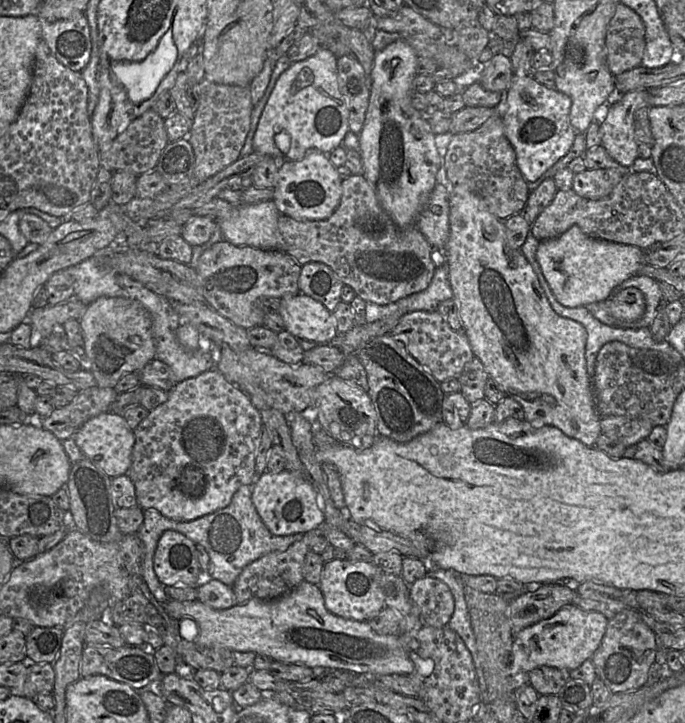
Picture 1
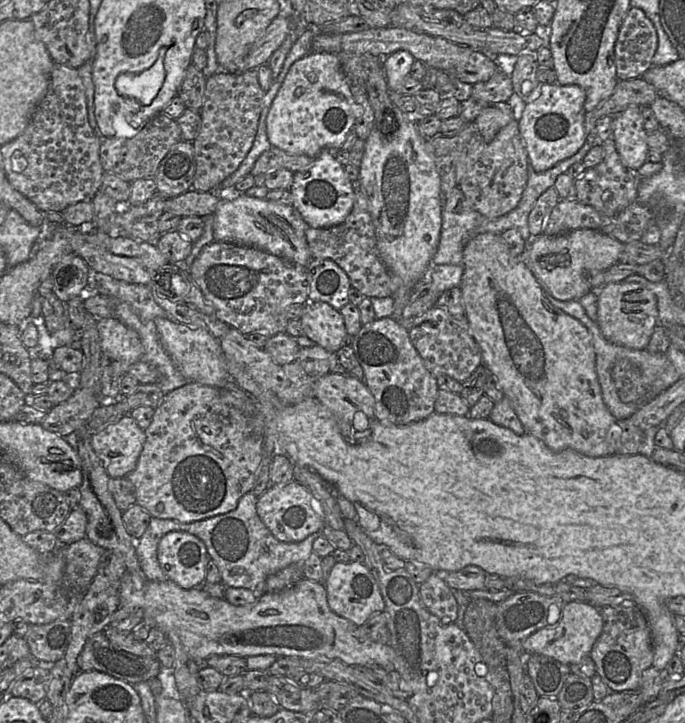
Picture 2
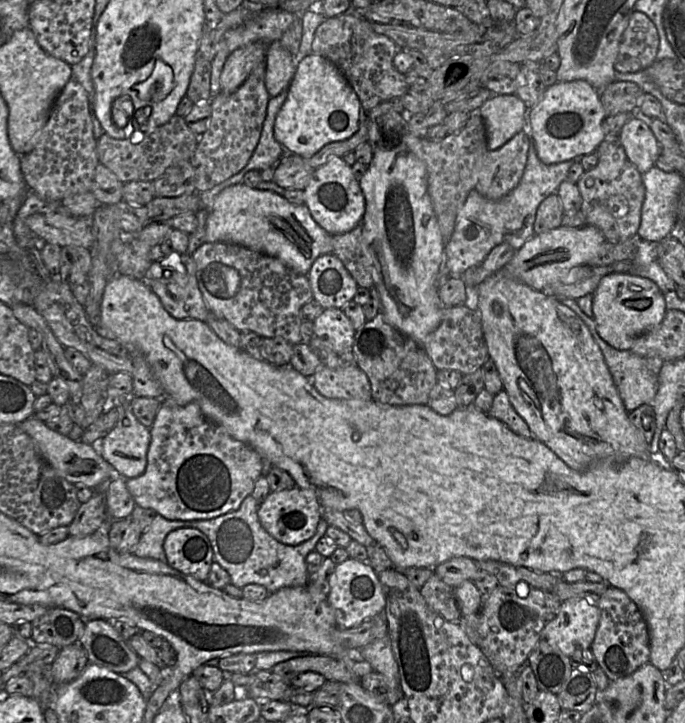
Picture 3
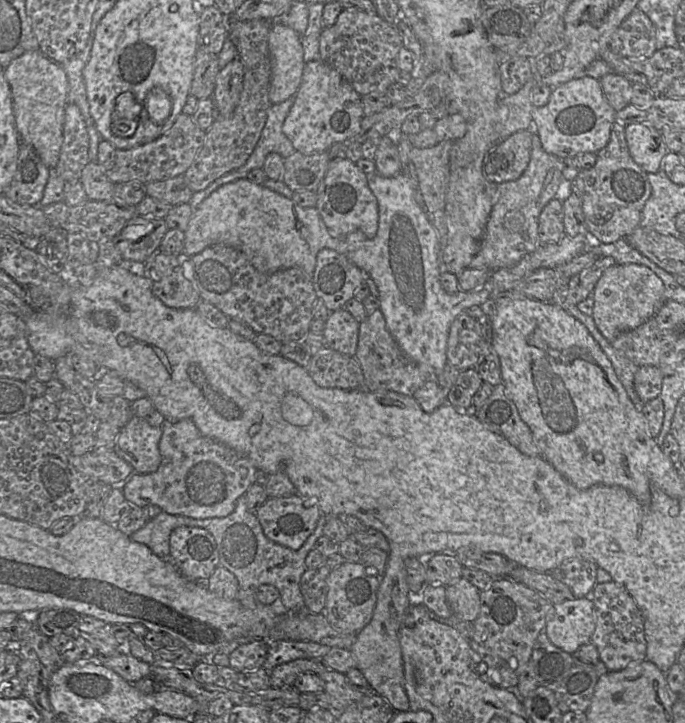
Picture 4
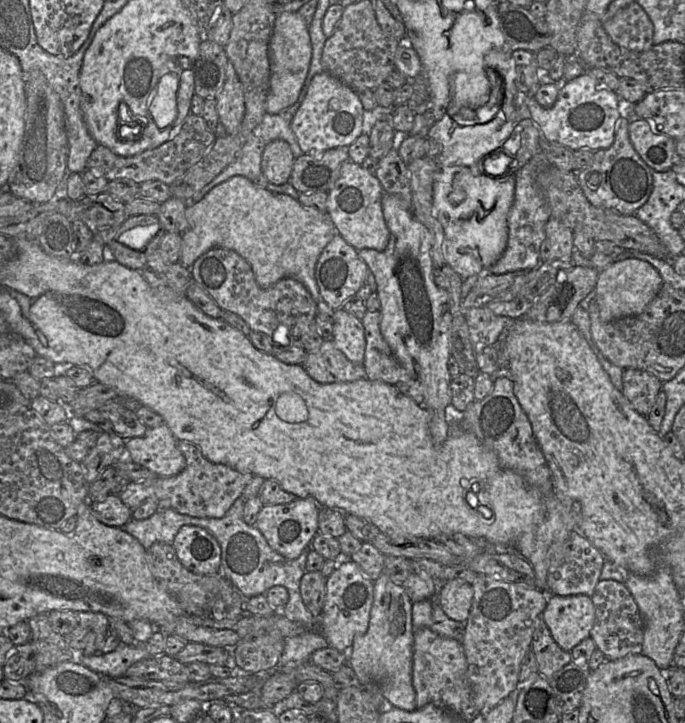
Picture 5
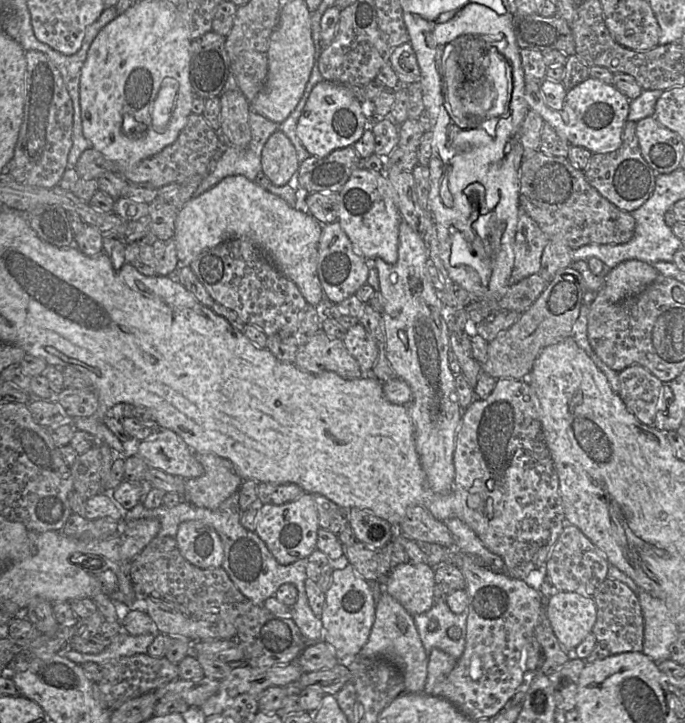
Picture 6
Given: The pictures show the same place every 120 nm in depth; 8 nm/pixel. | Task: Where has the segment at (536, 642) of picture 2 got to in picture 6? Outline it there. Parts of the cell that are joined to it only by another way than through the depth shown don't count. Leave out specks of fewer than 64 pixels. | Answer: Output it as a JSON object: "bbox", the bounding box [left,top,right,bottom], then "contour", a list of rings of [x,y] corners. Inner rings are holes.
{"bbox":[544,592,597,653],"contour":[[[557,592],[545,599],[544,608],[555,636],[568,653],[590,634],[597,619],[593,597],[576,592]]]}

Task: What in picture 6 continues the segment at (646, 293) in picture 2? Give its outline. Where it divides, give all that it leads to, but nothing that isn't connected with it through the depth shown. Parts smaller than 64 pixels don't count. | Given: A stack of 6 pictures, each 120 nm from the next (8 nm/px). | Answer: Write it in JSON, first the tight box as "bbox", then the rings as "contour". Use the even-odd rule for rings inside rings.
{"bbox":[603,260,659,303],"contour":[[[626,260],[611,268],[604,278],[603,288],[612,303],[620,302],[645,290],[659,272],[640,260]]]}

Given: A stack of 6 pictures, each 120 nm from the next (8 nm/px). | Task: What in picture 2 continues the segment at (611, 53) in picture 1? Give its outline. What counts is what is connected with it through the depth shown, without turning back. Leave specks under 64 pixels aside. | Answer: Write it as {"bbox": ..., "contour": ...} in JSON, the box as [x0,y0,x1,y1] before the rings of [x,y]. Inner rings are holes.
{"bbox":[614,7,657,80],"contour":[[[631,7],[621,23],[614,46],[618,80],[640,78],[650,69],[657,44],[653,23],[641,9]]]}

